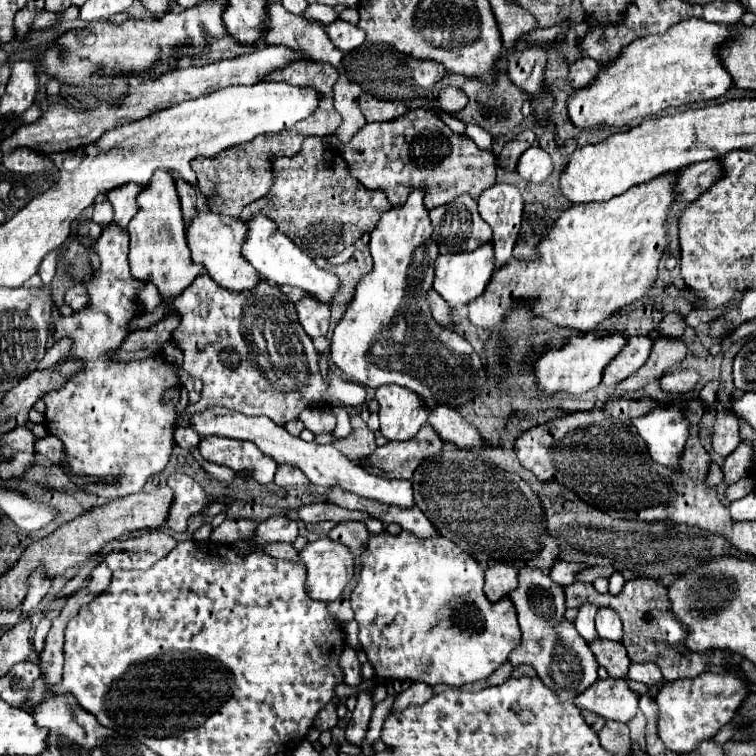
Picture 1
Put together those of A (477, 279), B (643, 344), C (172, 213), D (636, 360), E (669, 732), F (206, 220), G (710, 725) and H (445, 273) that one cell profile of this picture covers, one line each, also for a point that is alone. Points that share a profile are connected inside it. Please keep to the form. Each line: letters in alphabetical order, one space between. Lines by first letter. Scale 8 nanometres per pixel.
A H
B D
C
E G
F

